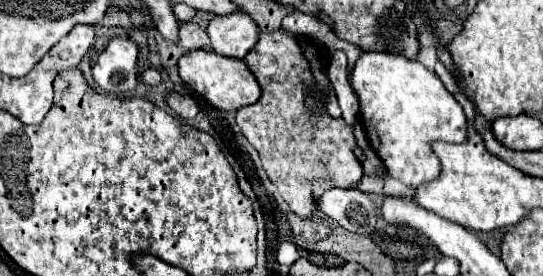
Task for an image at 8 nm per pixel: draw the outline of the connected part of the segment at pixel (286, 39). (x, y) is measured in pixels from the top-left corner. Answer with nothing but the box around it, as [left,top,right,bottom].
[237,30,363,218]

